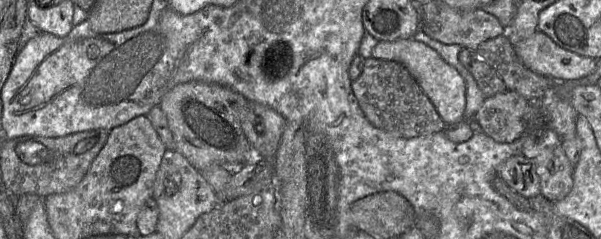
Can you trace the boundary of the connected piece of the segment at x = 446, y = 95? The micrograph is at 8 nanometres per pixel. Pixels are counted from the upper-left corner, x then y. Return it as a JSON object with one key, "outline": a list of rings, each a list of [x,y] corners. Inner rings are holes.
{"outline":[[[414,38],[379,41],[372,50],[372,57],[402,64],[417,81],[447,125],[454,125],[467,119],[465,117],[466,84],[463,77],[455,67],[447,63],[428,45]]]}

